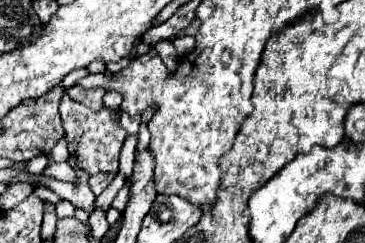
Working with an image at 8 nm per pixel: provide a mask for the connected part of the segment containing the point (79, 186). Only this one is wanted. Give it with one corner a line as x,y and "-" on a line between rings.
68,156
68,164
72,166
72,170
76,172
76,182
60,182
54,178
44,178
44,176
32,176
28,172
18,172
18,180
20,182
34,182
38,180
42,186
54,190
60,198
70,200
74,206
84,208
86,212
92,210
92,202
94,202
94,194
88,186
88,174
84,174
84,170
80,170
80,166
76,166
76,162
72,162
72,156

